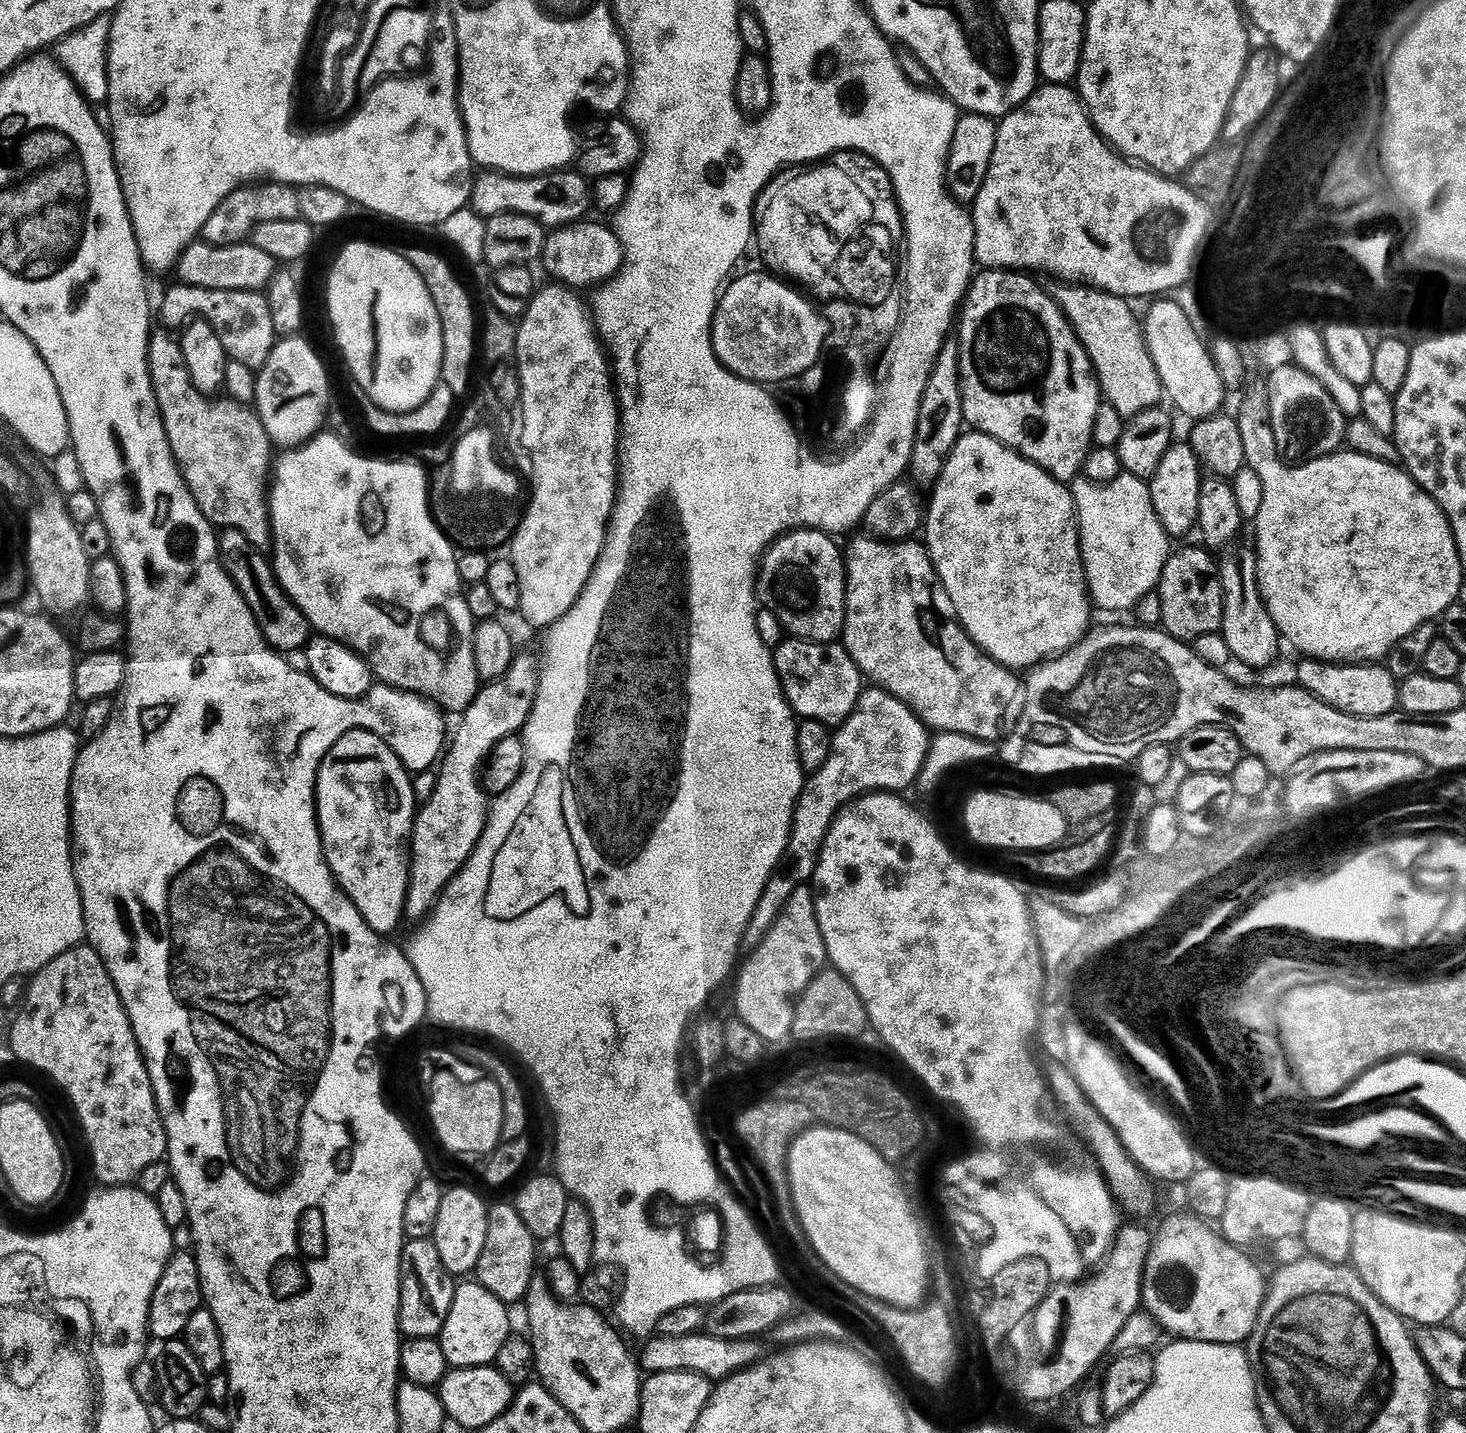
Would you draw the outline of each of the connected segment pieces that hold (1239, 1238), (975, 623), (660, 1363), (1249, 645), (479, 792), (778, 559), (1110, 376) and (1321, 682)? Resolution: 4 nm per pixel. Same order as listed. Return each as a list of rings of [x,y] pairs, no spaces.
[[[1237,1175],[1230,1186],[1226,1214],[1222,1214],[1218,1221],[1219,1231],[1229,1244],[1237,1246],[1248,1246],[1244,1244],[1252,1244],[1255,1240],[1292,1240],[1295,1236],[1297,1239],[1304,1231],[1310,1207],[1308,1196],[1305,1189],[1282,1180],[1273,1180],[1267,1176]]]
[[[975,430],[961,436],[954,446],[946,466],[942,470],[940,479],[931,489],[930,503],[926,508],[926,547],[932,564],[936,567],[938,578],[950,598],[956,611],[956,619],[966,630],[966,634],[991,660],[997,660],[1003,668],[1013,670],[1031,670],[1044,663],[1049,658],[1055,658],[1061,652],[1073,648],[1082,637],[1090,631],[1088,623],[1092,620],[1094,605],[1088,594],[1088,579],[1084,573],[1084,559],[1080,553],[1080,529],[1076,522],[1076,500],[1072,496],[1072,489],[1063,480],[1055,480],[1046,470],[1039,468],[1034,462],[1007,448],[993,436],[987,436]]]
[[[707,1331],[696,1332],[686,1338],[666,1338],[656,1334],[647,1341],[644,1353],[639,1353],[638,1363],[645,1373],[654,1372],[697,1372],[708,1380],[719,1382],[730,1378],[736,1372],[746,1370],[764,1359],[765,1341],[760,1338],[751,1340],[727,1340],[709,1334]]]
[[[1229,546],[1219,553],[1220,581],[1222,582],[1222,594],[1224,595],[1224,627],[1222,634],[1226,638],[1226,646],[1230,646],[1233,661],[1245,664],[1248,668],[1264,668],[1276,656],[1276,651],[1282,645],[1282,637],[1277,632],[1274,622],[1264,605],[1264,599],[1258,586],[1258,574],[1256,573],[1256,553],[1251,547],[1236,548]]]
[[[517,654],[512,665],[504,676],[485,683],[474,702],[459,717],[460,725],[455,725],[454,735],[447,745],[446,751],[438,764],[436,789],[434,794],[417,811],[416,822],[412,826],[410,837],[410,867],[408,870],[408,897],[404,903],[405,917],[410,921],[420,922],[425,919],[440,901],[440,895],[446,886],[462,870],[462,866],[470,858],[470,854],[478,846],[488,821],[490,800],[484,791],[482,769],[486,761],[496,749],[496,743],[508,736],[517,735],[528,722],[528,715],[536,701],[536,691],[540,685],[540,669],[538,660],[532,656]]]
[[[797,528],[772,540],[759,565],[754,581],[756,599],[767,611],[773,612],[782,622],[785,633],[797,640],[812,640],[815,644],[831,644],[843,633],[848,574],[844,571],[844,553],[831,535],[815,528]]]
[[[1060,282],[1055,286],[1057,288],[1051,289],[1050,295],[1064,311],[1065,318],[1080,339],[1080,345],[1086,350],[1106,403],[1114,406],[1114,410],[1125,418],[1157,407],[1165,399],[1164,387],[1144,342],[1141,321],[1128,305],[1131,303],[1125,297],[1111,296],[1108,292],[1086,288],[1082,284]]]
[[[1304,658],[1301,661],[1296,668],[1295,683],[1306,689],[1312,696],[1317,696],[1322,702],[1346,714],[1362,718],[1378,718],[1382,714],[1397,711],[1398,682],[1388,673],[1387,667],[1376,662],[1333,664],[1311,658]]]

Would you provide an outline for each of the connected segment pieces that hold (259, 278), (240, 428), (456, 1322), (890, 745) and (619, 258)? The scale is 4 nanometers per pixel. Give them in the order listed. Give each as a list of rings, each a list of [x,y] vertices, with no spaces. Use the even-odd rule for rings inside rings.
[[[203,238],[189,244],[174,265],[174,272],[180,275],[178,280],[181,284],[206,290],[242,290],[243,292],[258,292],[265,289],[277,270],[277,260],[270,258],[270,254],[266,254],[263,250],[258,250],[258,246],[254,246],[251,242],[214,246],[206,243]]]
[[[153,331],[148,337],[148,369],[172,457],[194,502],[198,502],[198,510],[212,525],[220,530],[238,530],[255,548],[267,549],[272,543],[266,489],[274,458],[272,440],[249,405],[231,398],[216,400],[220,398],[199,392],[190,382],[179,339],[171,331],[163,331]]]
[[[475,1282],[457,1283],[454,1302],[450,1306],[450,1314],[446,1318],[446,1326],[442,1326],[439,1334],[439,1342],[442,1350],[446,1353],[446,1362],[452,1368],[482,1368],[495,1365],[498,1358],[498,1350],[513,1335],[510,1320],[507,1317],[509,1305],[502,1303],[490,1290]]]
[[[868,686],[861,691],[855,712],[835,729],[826,766],[805,779],[804,789],[796,800],[784,856],[774,874],[770,874],[770,882],[766,882],[766,890],[762,890],[762,898],[758,898],[758,906],[744,932],[749,945],[758,945],[762,938],[766,938],[778,914],[782,914],[782,906],[790,902],[790,894],[805,887],[815,877],[826,834],[840,811],[861,796],[873,792],[900,794],[903,788],[915,785],[924,769],[929,747],[929,729],[907,704],[883,688]]]
[[[566,224],[547,233],[544,241],[542,265],[553,276],[553,281],[573,290],[580,288],[599,289],[613,280],[624,265],[624,247],[615,231],[604,224]]]

